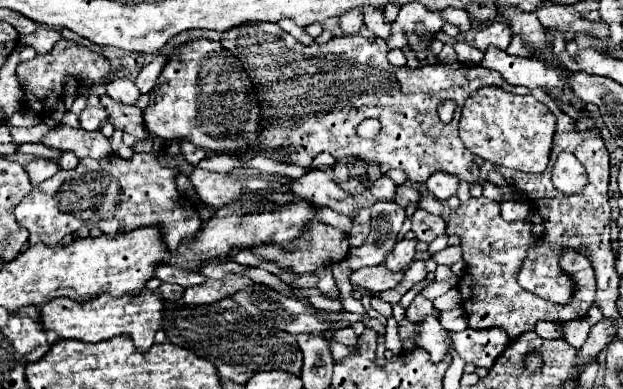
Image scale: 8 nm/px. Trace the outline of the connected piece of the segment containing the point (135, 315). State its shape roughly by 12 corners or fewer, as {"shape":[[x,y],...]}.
{"shape":[[163,296],[55,298],[43,326],[61,338],[101,342],[119,334],[141,352],[163,324]]}

